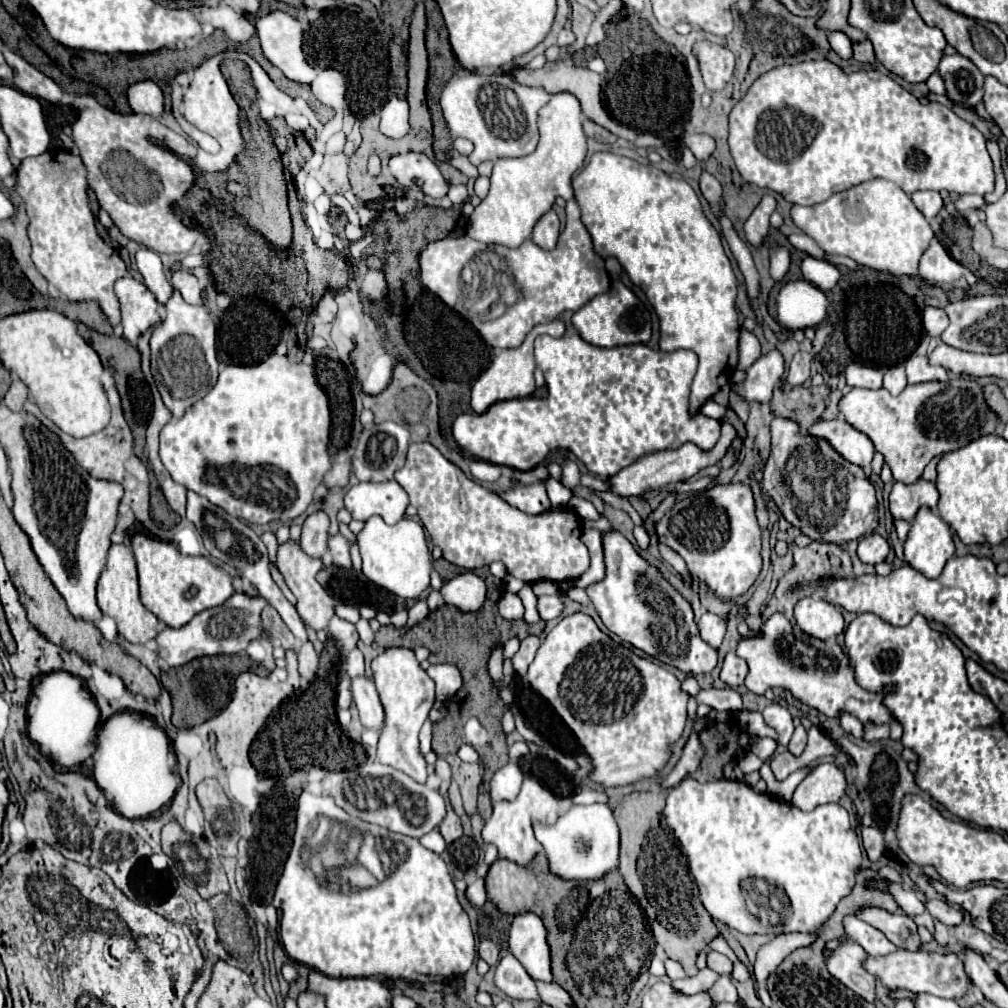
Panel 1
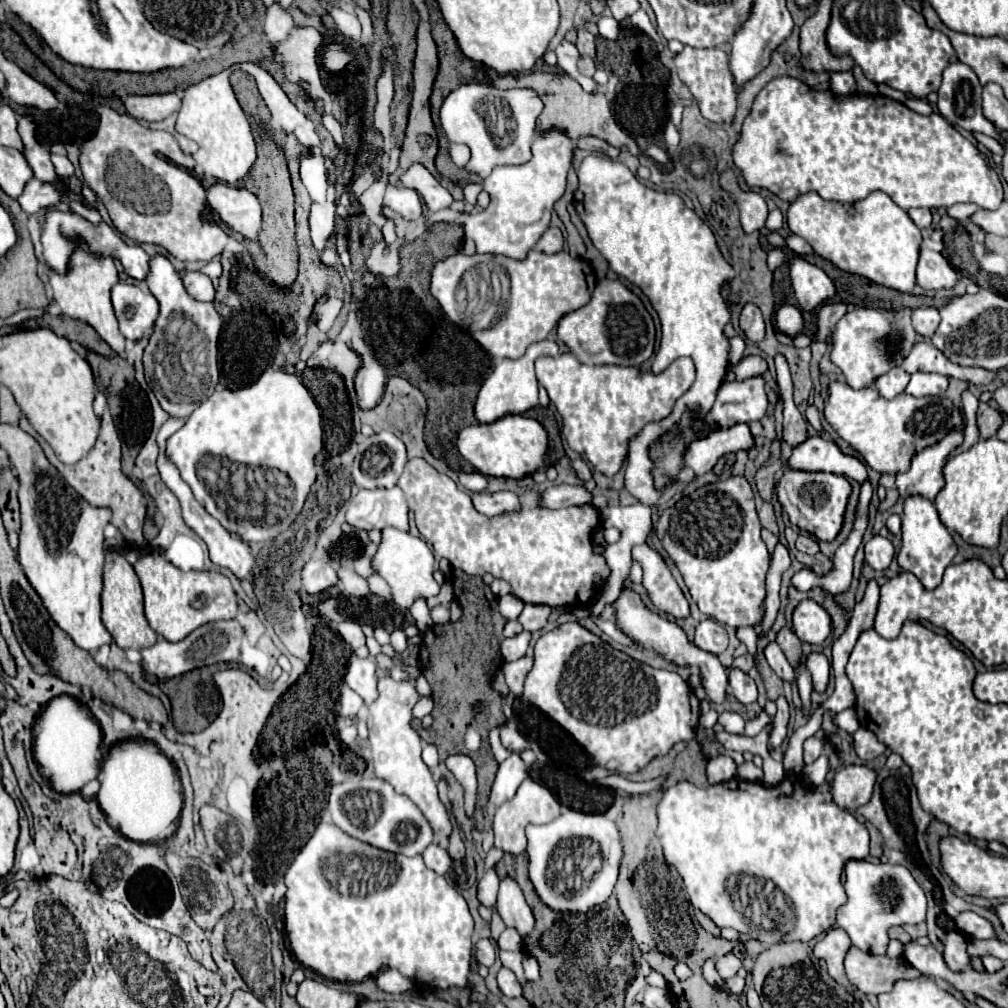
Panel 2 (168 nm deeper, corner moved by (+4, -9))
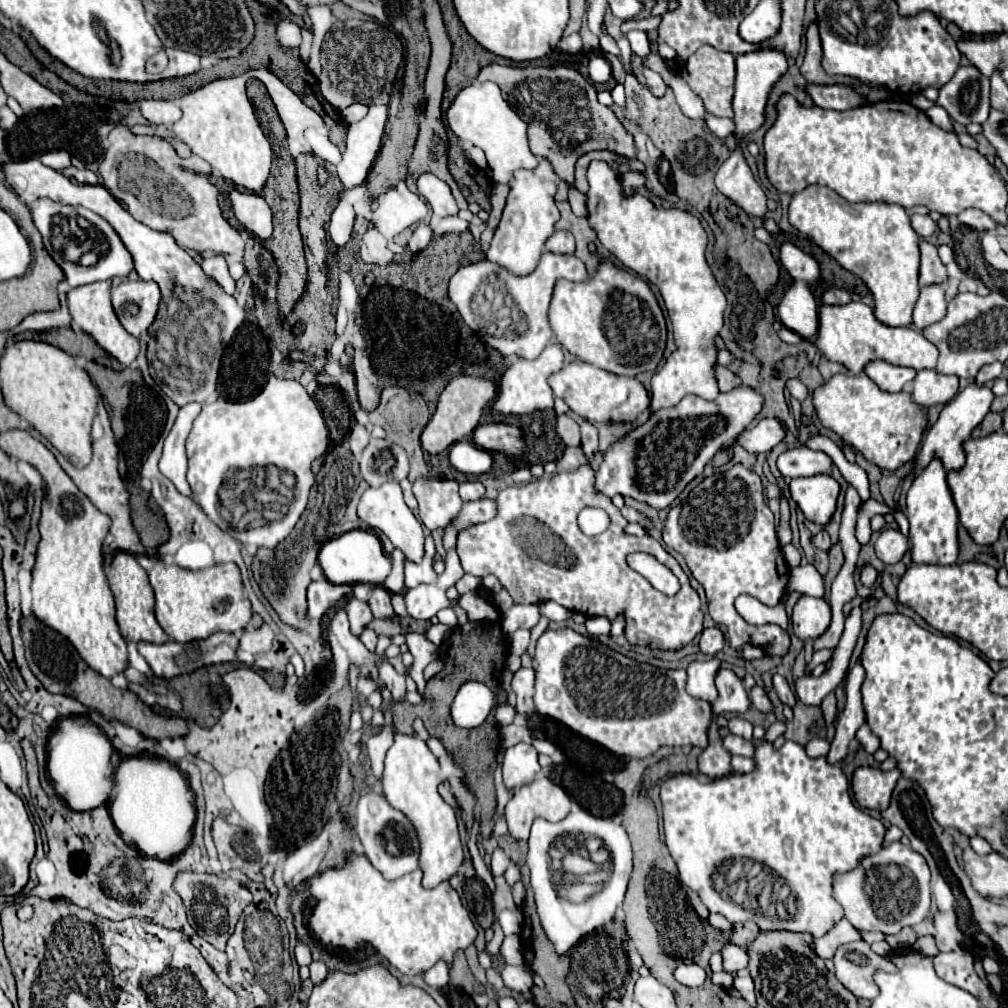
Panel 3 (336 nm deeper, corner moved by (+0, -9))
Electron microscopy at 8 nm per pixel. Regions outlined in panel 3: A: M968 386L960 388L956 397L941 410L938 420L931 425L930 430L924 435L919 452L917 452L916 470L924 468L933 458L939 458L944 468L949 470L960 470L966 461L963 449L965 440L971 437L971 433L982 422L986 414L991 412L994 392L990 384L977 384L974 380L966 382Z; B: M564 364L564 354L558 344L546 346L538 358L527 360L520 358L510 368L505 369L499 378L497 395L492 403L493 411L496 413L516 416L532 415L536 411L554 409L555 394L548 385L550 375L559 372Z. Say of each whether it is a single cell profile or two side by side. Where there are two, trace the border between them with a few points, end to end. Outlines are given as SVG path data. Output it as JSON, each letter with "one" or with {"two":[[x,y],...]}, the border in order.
{"A":"one","B":"one"}

